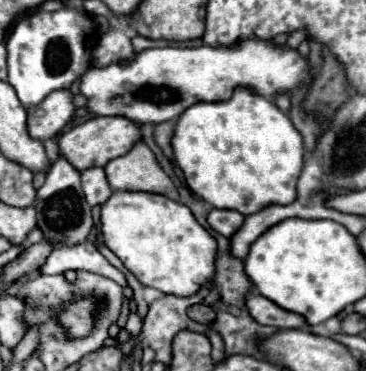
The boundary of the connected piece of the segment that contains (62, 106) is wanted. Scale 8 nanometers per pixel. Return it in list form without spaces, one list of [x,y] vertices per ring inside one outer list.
[[[56,90],[48,94],[38,106],[28,108],[26,112],[28,112],[28,134],[34,140],[48,140],[56,136],[74,116],[72,94],[68,90]]]

